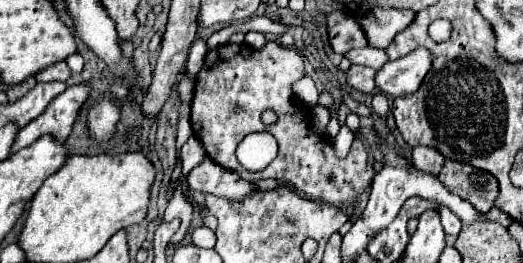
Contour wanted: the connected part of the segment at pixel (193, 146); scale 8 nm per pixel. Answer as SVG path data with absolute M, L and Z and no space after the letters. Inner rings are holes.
M195 135L190 136L181 148L182 172L174 184L170 184L170 188L168 188L168 200L170 200L172 190L174 190L174 186L178 184L181 177L187 175L192 168L199 165L206 157L207 153L202 142Z

